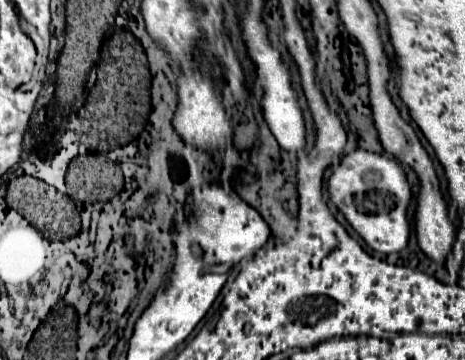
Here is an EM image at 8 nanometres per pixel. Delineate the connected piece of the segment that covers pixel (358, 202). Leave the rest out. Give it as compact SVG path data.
M357 149L347 153L329 179L329 193L365 243L379 253L399 253L409 243L407 209L413 197L411 181L403 167L381 153Z

